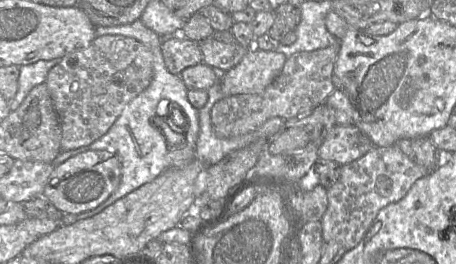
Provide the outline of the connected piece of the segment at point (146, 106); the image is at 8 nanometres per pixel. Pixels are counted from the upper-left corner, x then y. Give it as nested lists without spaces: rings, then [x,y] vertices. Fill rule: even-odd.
[[[141,19],[120,26],[96,27],[95,33],[96,37],[103,35],[131,37],[148,47],[153,53],[153,78],[149,86],[124,107],[122,113],[106,134],[90,145],[61,151],[51,163],[55,168],[67,159],[89,150],[108,150],[116,154],[121,162],[120,184],[110,197],[94,209],[79,214],[64,214],[62,224],[71,224],[78,220],[92,217],[143,184],[151,182],[169,167],[184,165],[194,160],[195,148],[200,132],[199,110],[190,104],[187,98],[188,88],[181,77],[173,75],[167,70],[161,51],[163,39],[159,35],[147,28]],[[162,100],[169,100],[173,108],[173,119],[171,123],[168,123],[169,126],[175,131],[185,133],[184,142],[180,142],[179,145],[169,145],[162,131],[153,124],[153,118],[157,116],[157,108]]]

